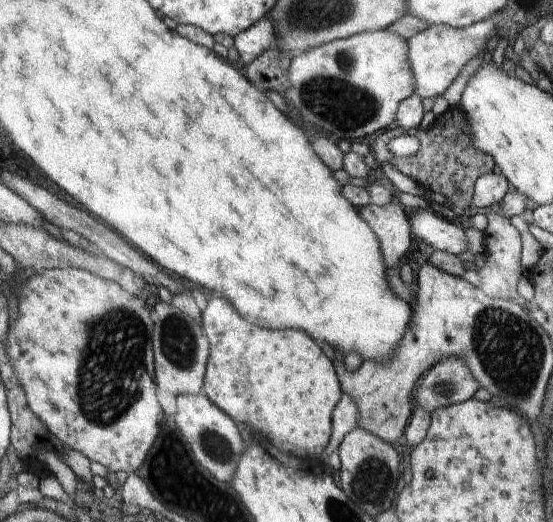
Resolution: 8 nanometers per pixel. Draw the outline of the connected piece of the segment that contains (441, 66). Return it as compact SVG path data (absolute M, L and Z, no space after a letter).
M495 17L473 24L467 28L455 29L443 24L430 25L423 32L405 39L407 42L407 64L415 78L413 92L422 99L438 97L455 82L463 66L479 56L487 40L495 36L495 28L501 20Z

